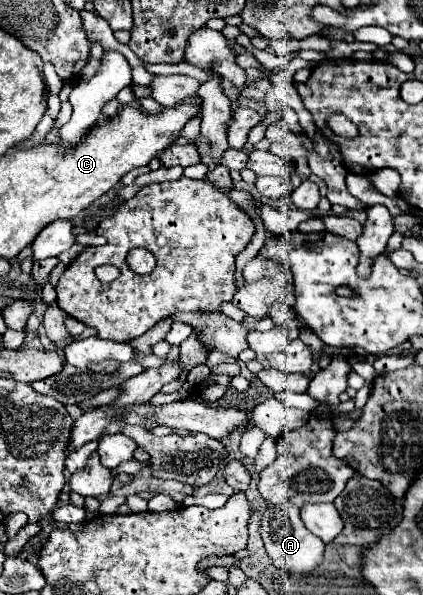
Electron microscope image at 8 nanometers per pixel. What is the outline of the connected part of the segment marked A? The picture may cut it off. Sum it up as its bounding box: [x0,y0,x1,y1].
[260,501,324,573]

